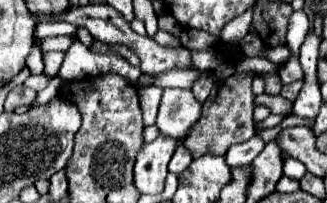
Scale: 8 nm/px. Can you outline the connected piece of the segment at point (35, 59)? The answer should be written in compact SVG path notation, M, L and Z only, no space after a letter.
M33 48L33 54L29 54L29 66L31 74L41 74L43 72L43 56L39 48Z

